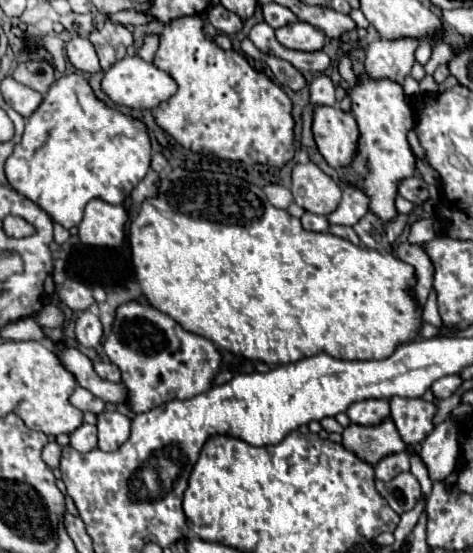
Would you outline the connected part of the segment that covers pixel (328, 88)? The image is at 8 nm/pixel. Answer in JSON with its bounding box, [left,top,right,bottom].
[309,75,336,107]

